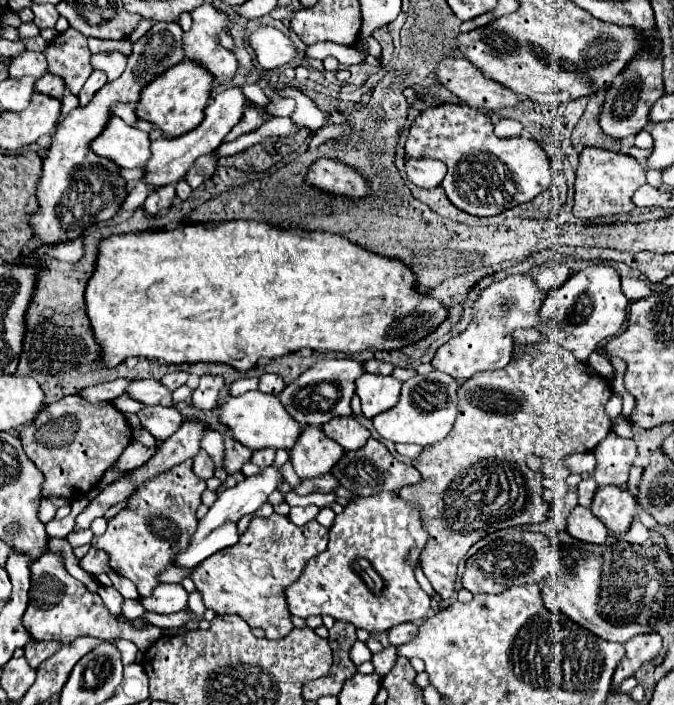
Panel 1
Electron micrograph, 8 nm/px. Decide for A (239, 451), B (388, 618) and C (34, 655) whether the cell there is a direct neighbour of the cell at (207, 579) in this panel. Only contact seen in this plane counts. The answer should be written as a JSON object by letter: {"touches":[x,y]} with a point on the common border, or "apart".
{"A":"apart","B":{"touches":[301,572]},"C":"apart"}

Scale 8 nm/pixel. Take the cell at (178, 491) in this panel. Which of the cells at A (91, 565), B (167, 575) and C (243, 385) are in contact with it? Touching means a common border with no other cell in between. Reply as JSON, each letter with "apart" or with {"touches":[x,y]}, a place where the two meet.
{"A":{"touches":[104,552]},"B":{"touches":[160,572]},"C":"apart"}

